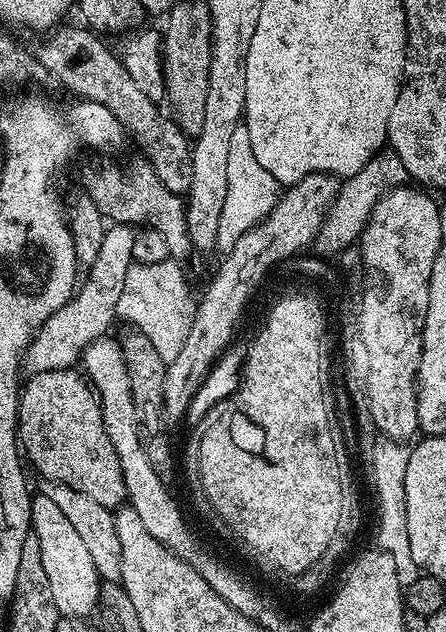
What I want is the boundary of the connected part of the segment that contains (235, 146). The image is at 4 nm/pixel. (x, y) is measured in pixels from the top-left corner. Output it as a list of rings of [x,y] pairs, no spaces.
[[[243,125],[237,127],[235,134],[231,136],[231,150],[227,156],[227,201],[223,201],[223,213],[219,216],[216,250],[224,253],[233,248],[235,241],[239,241],[239,237],[243,237],[243,233],[247,233],[252,227],[259,225],[276,209],[277,200],[281,198],[282,194],[282,184],[278,183],[275,177],[271,177],[271,173],[267,173],[267,169],[263,169],[263,165],[259,165],[259,161],[255,161],[255,153],[251,153],[251,137],[247,133],[247,129]]]

